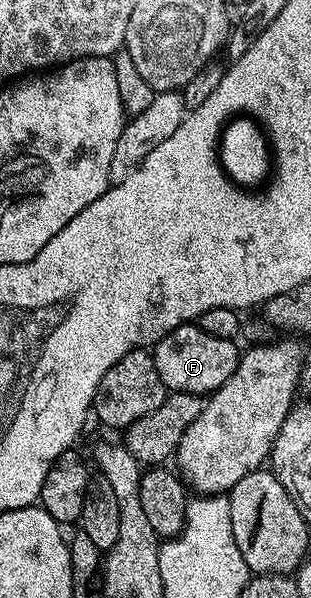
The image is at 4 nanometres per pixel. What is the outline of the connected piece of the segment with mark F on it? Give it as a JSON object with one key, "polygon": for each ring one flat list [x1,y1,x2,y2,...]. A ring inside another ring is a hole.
{"polygon":[[187,324,168,332,158,345,153,347,156,372,160,372,160,380,167,391,180,394,196,394,209,396,226,383,228,376,236,372,240,361,240,350,228,338,208,336,197,324]]}

